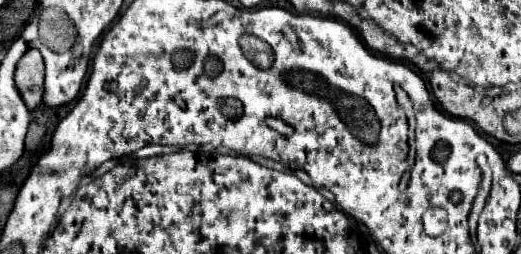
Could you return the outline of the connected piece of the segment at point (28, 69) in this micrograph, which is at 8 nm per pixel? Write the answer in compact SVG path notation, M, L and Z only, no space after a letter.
M28 50L16 68L16 86L24 98L24 104L34 110L42 104L44 96L44 60L38 50Z

